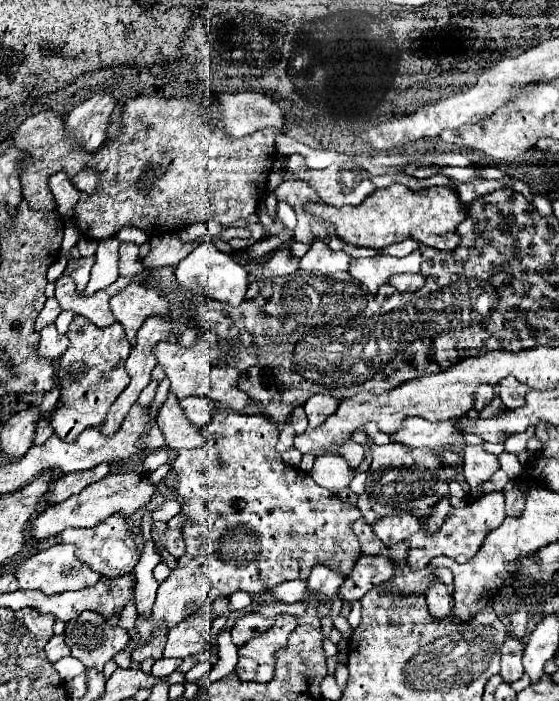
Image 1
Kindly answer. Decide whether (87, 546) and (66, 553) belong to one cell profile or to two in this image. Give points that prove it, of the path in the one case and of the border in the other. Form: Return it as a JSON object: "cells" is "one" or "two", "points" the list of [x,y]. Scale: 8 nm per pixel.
{"cells":"two","points":[[46,546],[75,544],[77,557],[81,559],[81,563],[88,564],[94,572],[99,572],[101,575]]}

